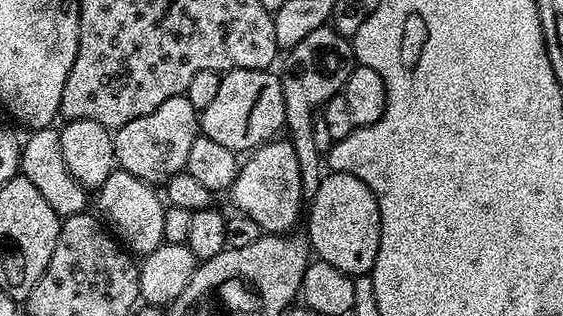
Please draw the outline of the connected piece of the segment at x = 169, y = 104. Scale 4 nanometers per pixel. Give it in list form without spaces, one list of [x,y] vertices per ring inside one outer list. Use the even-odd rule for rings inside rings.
[[[187,95],[166,98],[158,110],[126,122],[126,126],[115,129],[114,150],[121,172],[134,174],[134,178],[145,180],[153,186],[164,186],[174,174],[185,171],[190,158],[190,146],[194,146],[200,132],[198,109],[190,106]]]

